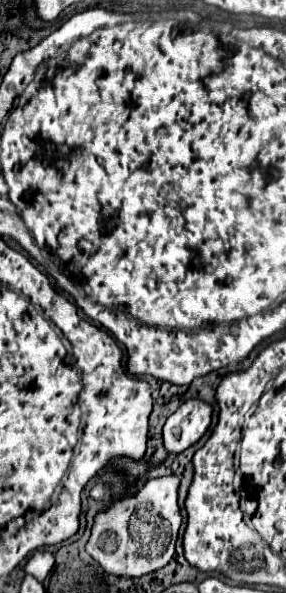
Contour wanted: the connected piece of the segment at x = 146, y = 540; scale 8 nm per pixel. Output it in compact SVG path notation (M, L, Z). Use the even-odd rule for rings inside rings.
M163 476L149 480L139 494L127 500L113 500L109 510L95 516L91 538L87 542L91 558L115 576L143 576L167 566L175 554L175 540L181 526L177 486L177 476Z

